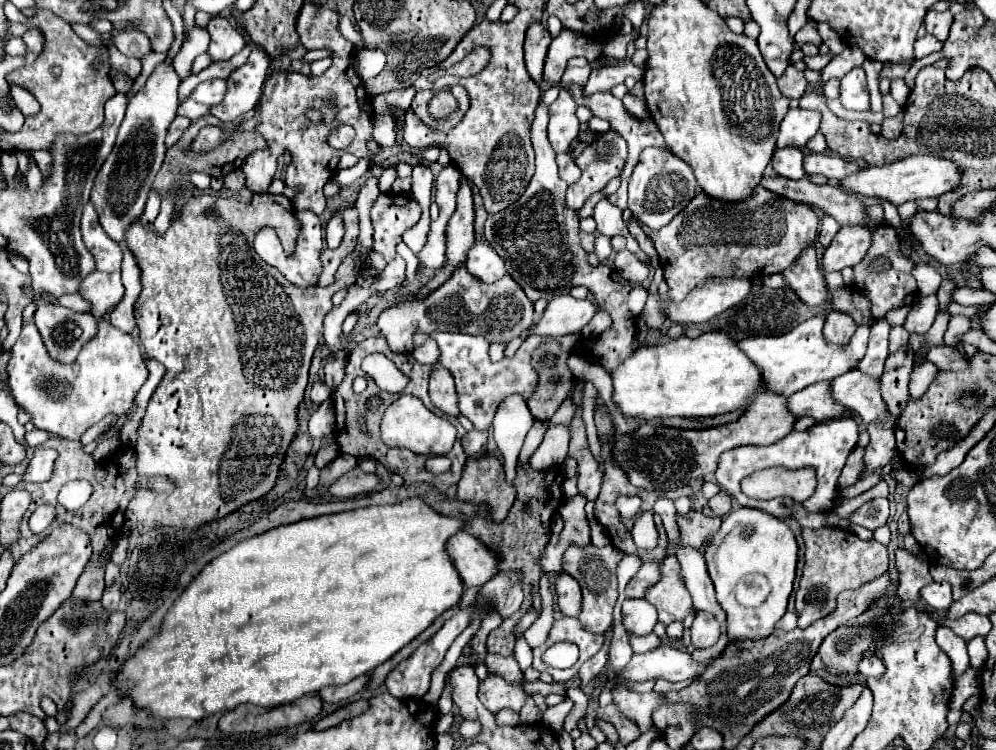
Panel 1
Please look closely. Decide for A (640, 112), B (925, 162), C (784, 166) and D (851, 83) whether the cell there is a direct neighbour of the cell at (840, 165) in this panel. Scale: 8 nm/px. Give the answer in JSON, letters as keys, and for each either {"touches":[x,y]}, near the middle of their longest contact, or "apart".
{"A":"apart","B":{"touches":[850,173]},"C":{"touches":[803,167]},"D":"apart"}

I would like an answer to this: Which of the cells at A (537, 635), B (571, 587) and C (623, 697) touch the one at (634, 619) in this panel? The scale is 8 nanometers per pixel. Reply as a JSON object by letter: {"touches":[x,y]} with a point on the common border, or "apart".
{"A":"apart","B":"apart","C":"apart"}

